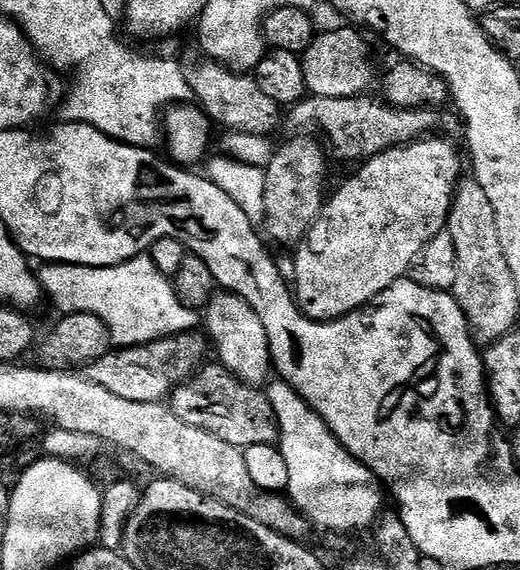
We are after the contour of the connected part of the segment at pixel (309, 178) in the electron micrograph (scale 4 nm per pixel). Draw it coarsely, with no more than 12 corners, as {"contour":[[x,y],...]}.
{"contour":[[308,140],[264,169],[264,230],[297,245],[320,215],[325,162]]}

